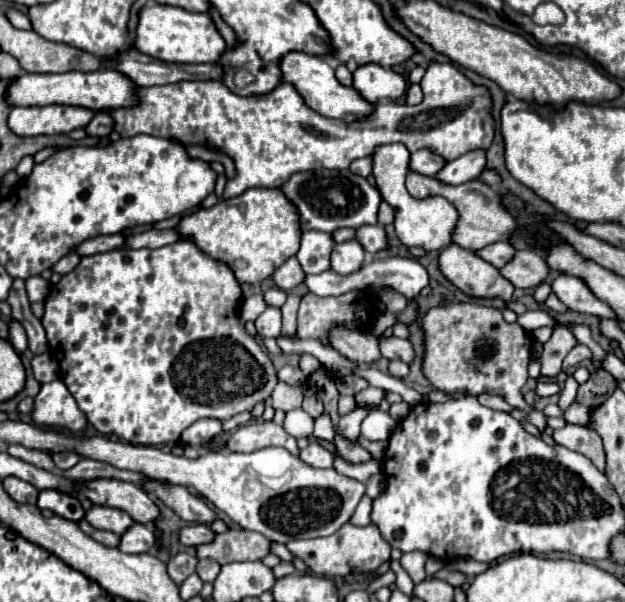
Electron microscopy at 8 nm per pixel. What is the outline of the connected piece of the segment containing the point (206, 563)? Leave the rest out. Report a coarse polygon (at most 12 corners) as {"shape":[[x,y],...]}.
{"shape":[[198,560],[196,574],[202,582],[214,582],[220,564]]}

